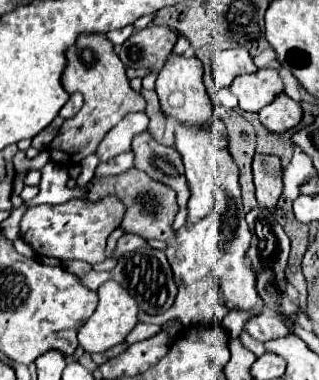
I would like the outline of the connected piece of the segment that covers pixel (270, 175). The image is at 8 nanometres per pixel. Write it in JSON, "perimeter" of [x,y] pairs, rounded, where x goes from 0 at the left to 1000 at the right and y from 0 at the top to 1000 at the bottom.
{"perimeter":[[[799,408],[793,413],[793,466],[799,466],[799,518],[818,545],[862,555],[868,529],[887,503],[881,476],[881,424],[862,408]]]}

